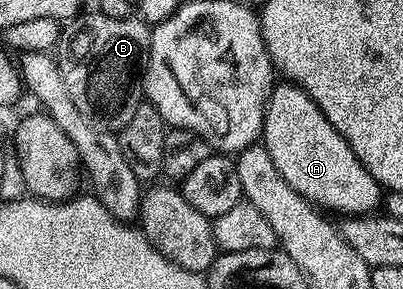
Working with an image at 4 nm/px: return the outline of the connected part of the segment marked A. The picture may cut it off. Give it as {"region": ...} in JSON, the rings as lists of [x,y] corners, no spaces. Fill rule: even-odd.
{"region":[[[279,84],[272,89],[267,101],[261,144],[269,152],[273,164],[277,164],[277,172],[285,176],[289,188],[296,190],[301,197],[316,207],[327,212],[336,210],[339,216],[371,216],[378,211],[375,210],[378,206],[380,209],[385,194],[378,180],[363,167],[361,160],[357,160],[353,148],[349,148],[341,132],[337,132],[337,128],[329,124],[325,112],[317,108],[314,100],[301,87]]]}

